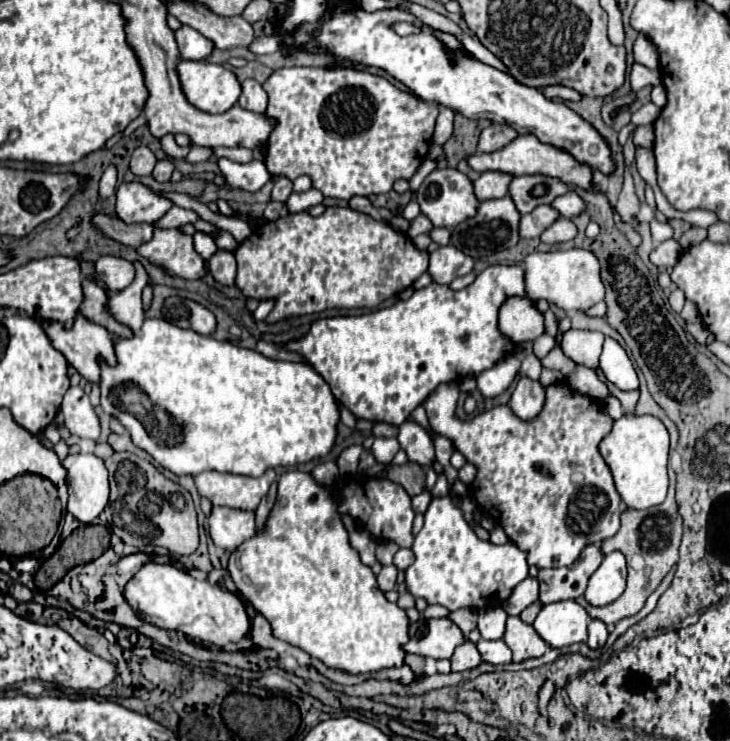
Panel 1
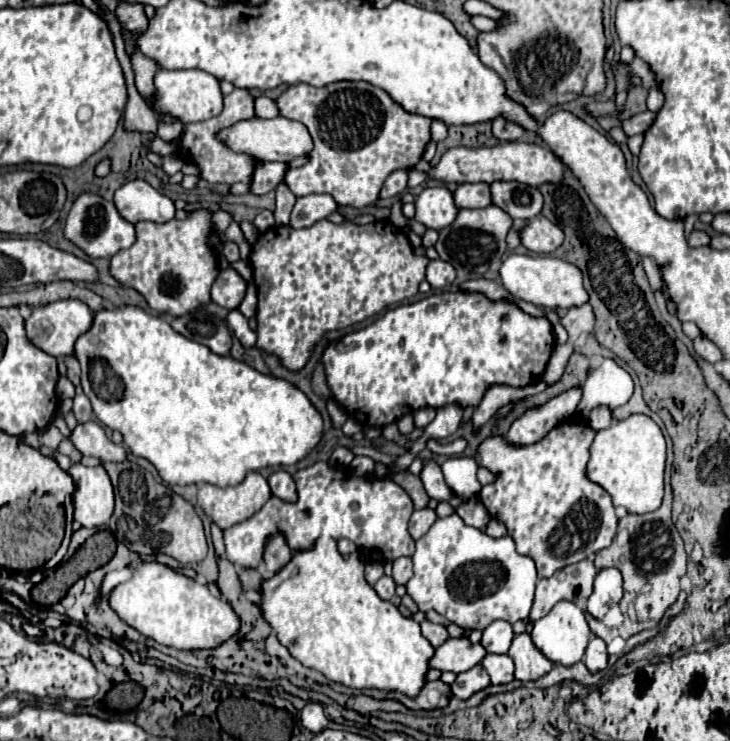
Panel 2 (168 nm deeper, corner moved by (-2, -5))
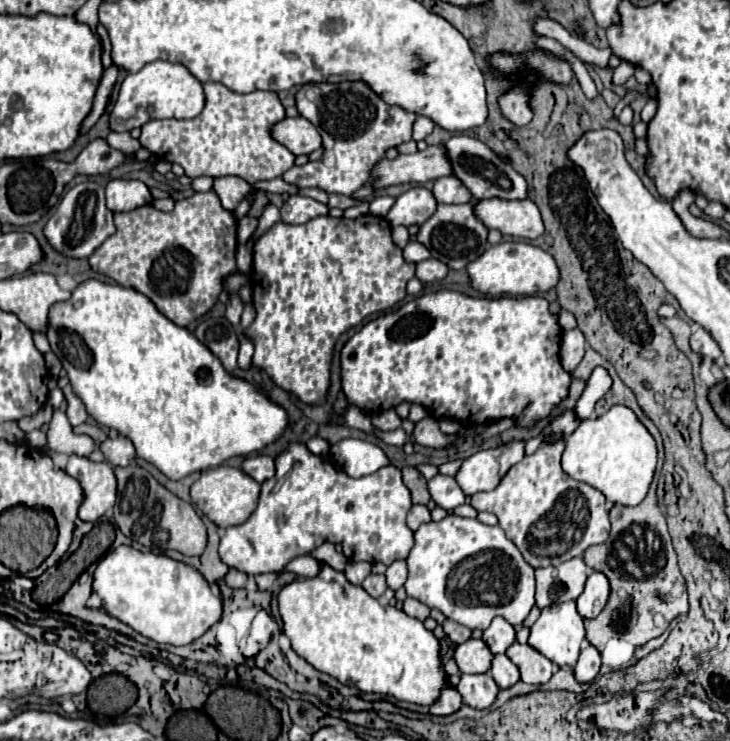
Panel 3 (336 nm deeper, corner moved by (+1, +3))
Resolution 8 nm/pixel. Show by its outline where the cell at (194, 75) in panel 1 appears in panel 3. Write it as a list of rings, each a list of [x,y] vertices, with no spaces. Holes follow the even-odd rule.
[[[154,60],[144,68],[140,68],[138,72],[128,74],[124,78],[114,108],[110,112],[108,126],[112,132],[130,132],[132,128],[142,128],[150,120],[160,118],[188,120],[198,116],[198,112],[202,112],[202,104],[204,104],[202,84],[194,80],[194,76],[190,76],[190,72],[182,68],[182,64]]]

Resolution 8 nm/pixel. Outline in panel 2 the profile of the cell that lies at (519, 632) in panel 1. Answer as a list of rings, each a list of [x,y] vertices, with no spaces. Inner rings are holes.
[[[527,632],[517,634],[511,642],[509,656],[515,662],[515,678],[521,682],[537,680],[551,670],[551,660],[533,644]]]

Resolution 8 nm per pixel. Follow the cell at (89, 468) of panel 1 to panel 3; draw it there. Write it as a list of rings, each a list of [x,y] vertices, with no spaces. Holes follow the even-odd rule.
[[[70,456],[66,472],[76,478],[84,490],[84,502],[78,510],[80,520],[98,522],[106,510],[116,504],[116,476],[108,462],[92,462],[82,456]]]

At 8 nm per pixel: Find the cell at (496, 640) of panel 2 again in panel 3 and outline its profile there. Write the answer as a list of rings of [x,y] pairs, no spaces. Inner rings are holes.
[[[500,616],[492,620],[492,624],[484,630],[484,638],[486,646],[494,652],[494,654],[504,654],[508,646],[514,644],[516,640],[516,630],[512,624],[508,624],[506,620],[502,620]]]

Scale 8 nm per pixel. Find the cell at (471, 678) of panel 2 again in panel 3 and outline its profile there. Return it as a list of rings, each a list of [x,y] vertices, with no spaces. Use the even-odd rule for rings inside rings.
[[[486,672],[486,676],[466,676],[462,674],[458,692],[464,698],[464,704],[484,710],[496,702],[500,688],[494,684],[494,678]]]

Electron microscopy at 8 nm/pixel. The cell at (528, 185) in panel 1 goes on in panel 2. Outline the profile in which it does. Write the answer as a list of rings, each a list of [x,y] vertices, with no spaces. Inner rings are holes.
[[[497,182],[491,184],[493,204],[509,212],[513,220],[531,220],[541,214],[543,194],[539,188],[517,184],[517,182]]]

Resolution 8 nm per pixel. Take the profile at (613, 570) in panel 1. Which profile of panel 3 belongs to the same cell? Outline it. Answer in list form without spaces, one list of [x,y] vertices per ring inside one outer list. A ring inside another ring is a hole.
[[[590,572],[590,576],[584,584],[584,590],[576,600],[578,614],[582,618],[596,618],[600,614],[600,610],[604,608],[608,594],[610,594],[610,584],[608,584],[606,576],[602,576],[600,572]]]

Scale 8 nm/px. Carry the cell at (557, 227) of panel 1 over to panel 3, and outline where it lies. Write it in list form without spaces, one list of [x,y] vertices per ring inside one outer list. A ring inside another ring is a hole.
[[[486,198],[476,200],[474,216],[488,228],[508,236],[538,238],[544,232],[542,216],[532,200]]]

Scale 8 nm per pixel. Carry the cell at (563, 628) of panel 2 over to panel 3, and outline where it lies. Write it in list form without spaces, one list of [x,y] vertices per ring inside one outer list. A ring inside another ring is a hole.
[[[566,602],[566,604],[552,604],[550,608],[542,610],[540,618],[530,628],[528,644],[534,650],[538,650],[542,656],[546,656],[550,662],[558,664],[560,668],[574,668],[574,664],[578,662],[578,654],[582,650],[584,640],[586,638],[584,638],[582,616],[576,612],[574,602]]]

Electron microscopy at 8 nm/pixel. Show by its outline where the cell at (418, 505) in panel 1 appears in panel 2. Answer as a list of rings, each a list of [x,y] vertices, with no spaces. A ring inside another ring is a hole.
[[[421,508],[421,510],[415,510],[413,516],[411,516],[411,522],[409,522],[409,532],[415,540],[419,540],[429,528],[431,524],[437,520],[437,514],[435,510],[431,508]]]

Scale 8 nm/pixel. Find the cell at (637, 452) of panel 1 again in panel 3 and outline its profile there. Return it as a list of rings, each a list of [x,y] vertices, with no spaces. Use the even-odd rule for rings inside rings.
[[[612,406],[606,414],[580,422],[578,428],[564,440],[562,470],[570,478],[586,482],[592,488],[600,490],[606,496],[606,500],[612,504],[622,504],[622,506],[640,504],[648,492],[650,482],[652,482],[654,468],[656,468],[656,442],[648,434],[648,430],[640,424],[640,420],[634,416],[634,412],[630,412],[630,408]]]

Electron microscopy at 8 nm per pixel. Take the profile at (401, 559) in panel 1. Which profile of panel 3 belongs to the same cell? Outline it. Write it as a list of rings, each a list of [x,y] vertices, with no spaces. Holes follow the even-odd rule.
[[[398,560],[398,562],[394,562],[394,564],[388,566],[388,570],[386,570],[388,588],[392,588],[392,590],[402,588],[404,582],[406,582],[406,578],[408,578],[408,568],[406,568],[404,560]]]

